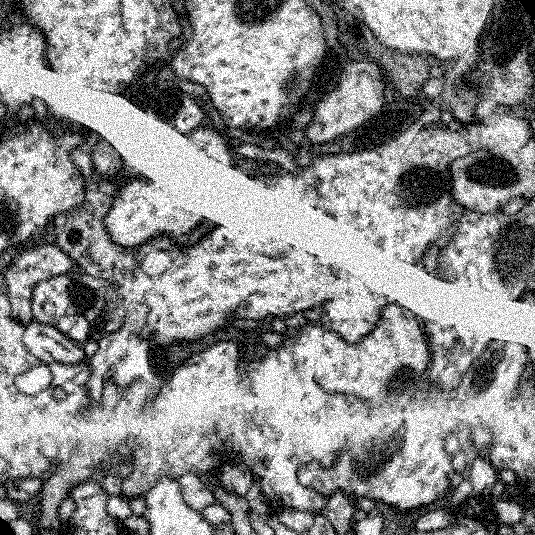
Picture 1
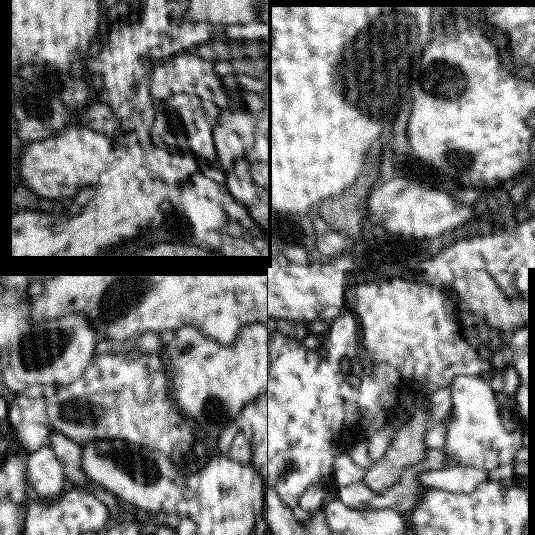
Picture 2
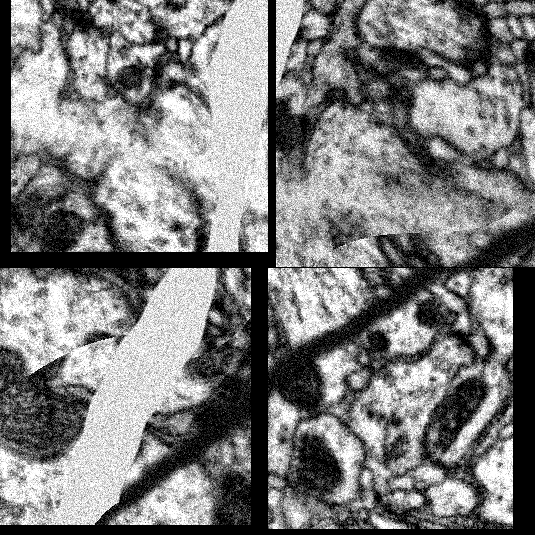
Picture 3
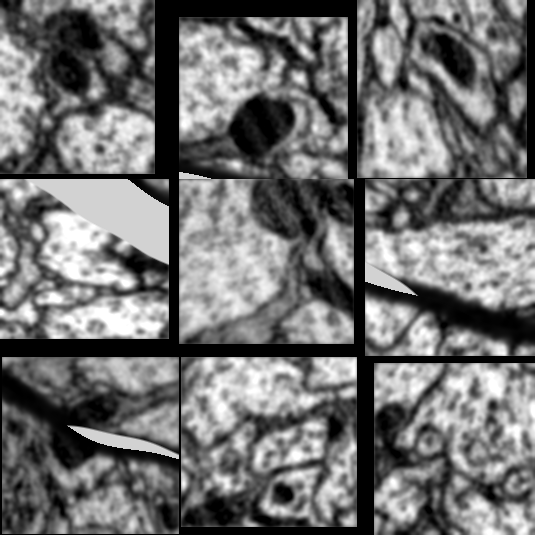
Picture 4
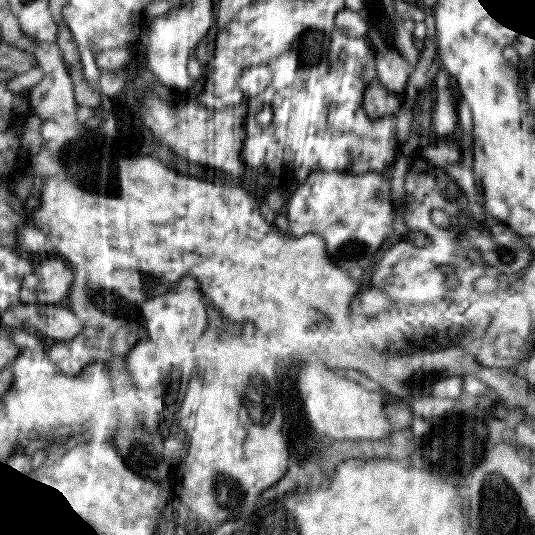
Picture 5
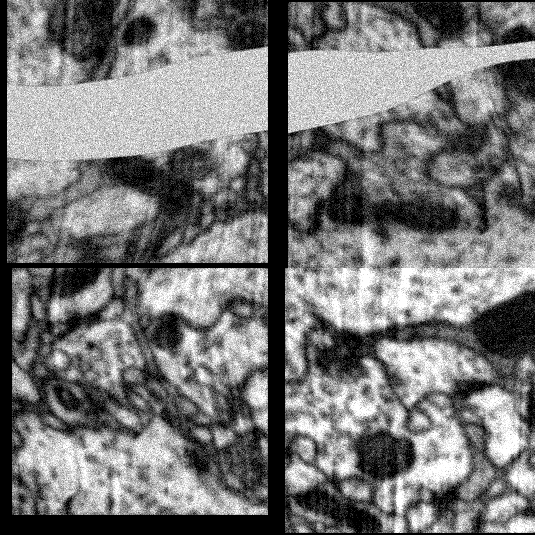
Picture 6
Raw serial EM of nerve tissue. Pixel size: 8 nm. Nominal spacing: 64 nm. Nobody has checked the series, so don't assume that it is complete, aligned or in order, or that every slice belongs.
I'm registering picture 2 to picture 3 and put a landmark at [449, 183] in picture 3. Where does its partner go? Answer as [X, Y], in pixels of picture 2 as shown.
[408, 398]

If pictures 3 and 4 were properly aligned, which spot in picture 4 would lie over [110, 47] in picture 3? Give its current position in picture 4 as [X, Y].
[311, 470]

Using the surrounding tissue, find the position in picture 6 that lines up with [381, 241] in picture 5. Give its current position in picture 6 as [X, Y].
[154, 358]

